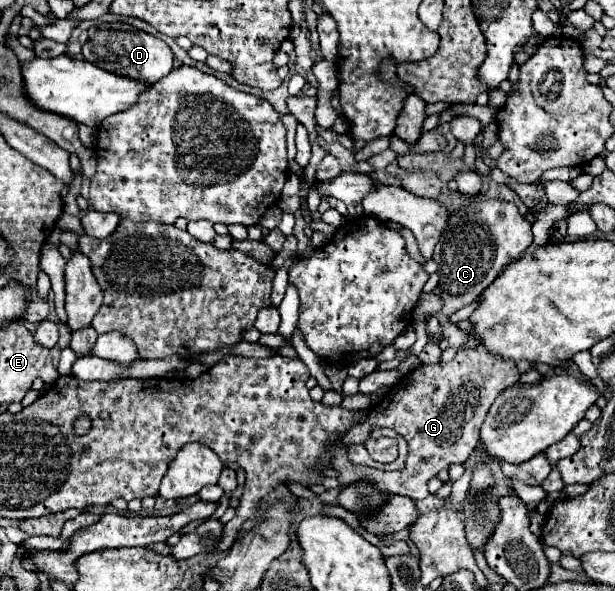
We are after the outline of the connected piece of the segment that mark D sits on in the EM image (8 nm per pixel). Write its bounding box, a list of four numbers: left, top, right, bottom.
[82,27,174,83]

